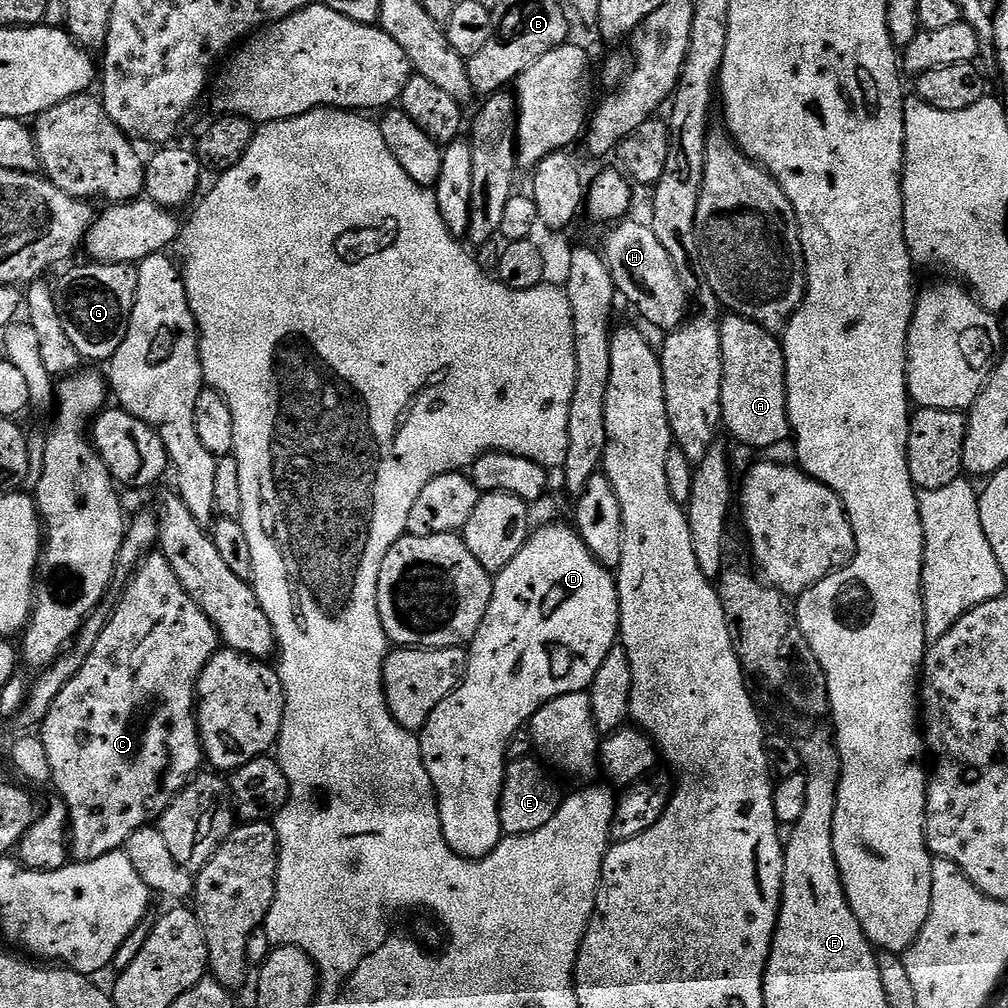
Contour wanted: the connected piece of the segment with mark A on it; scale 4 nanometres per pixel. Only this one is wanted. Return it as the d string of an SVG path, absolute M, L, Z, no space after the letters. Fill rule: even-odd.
M725 315L720 325L720 353L722 354L722 394L719 415L724 416L724 424L744 444L757 444L764 450L779 440L789 439L788 427L788 387L786 386L786 362L781 341L776 340L763 324L747 320L744 316Z

